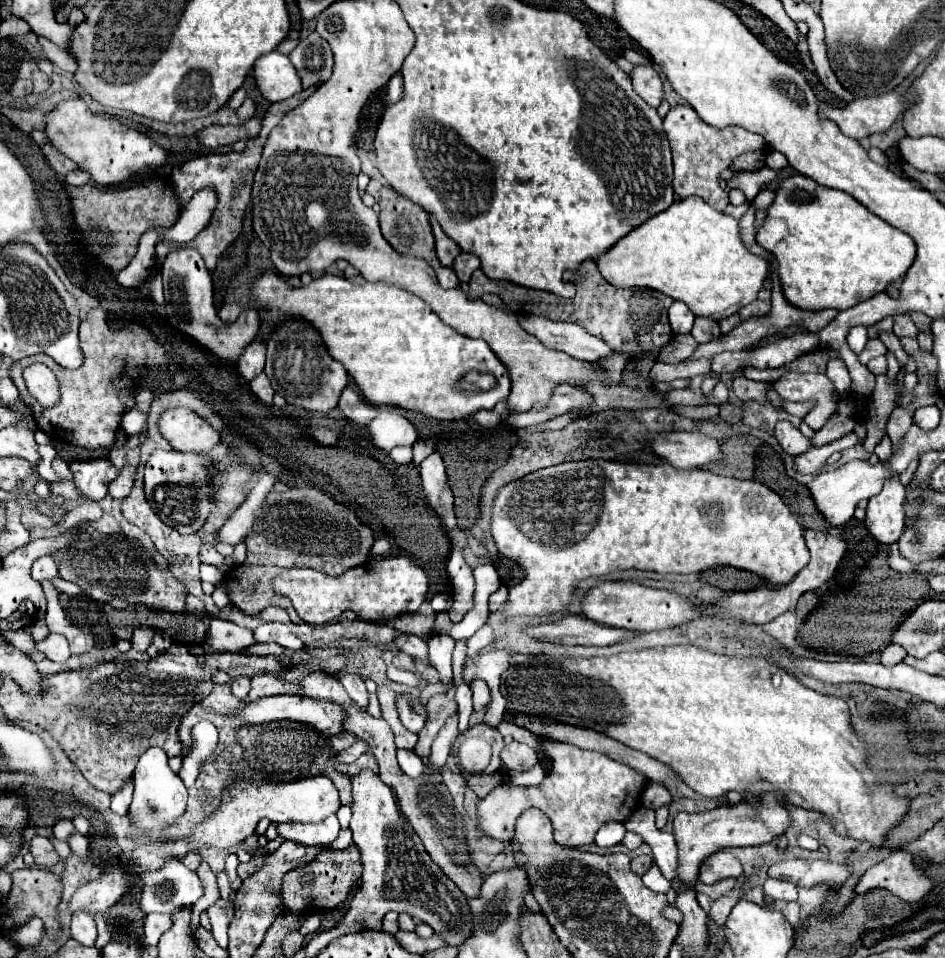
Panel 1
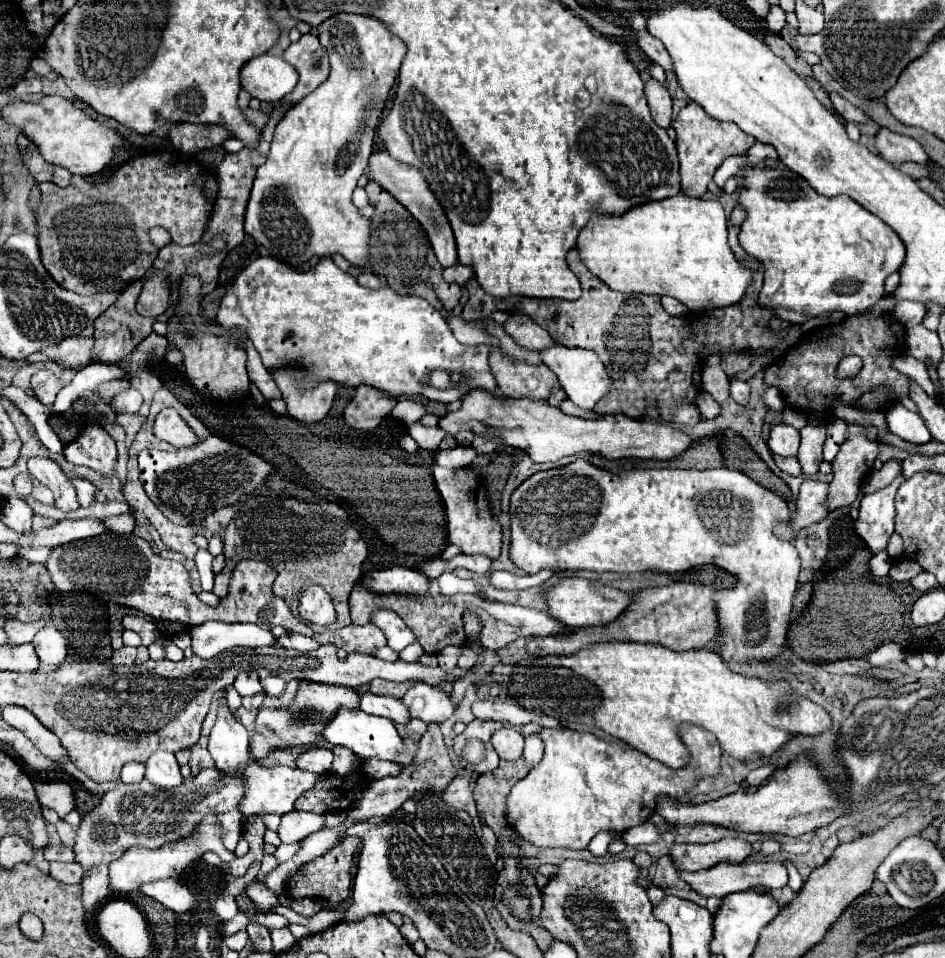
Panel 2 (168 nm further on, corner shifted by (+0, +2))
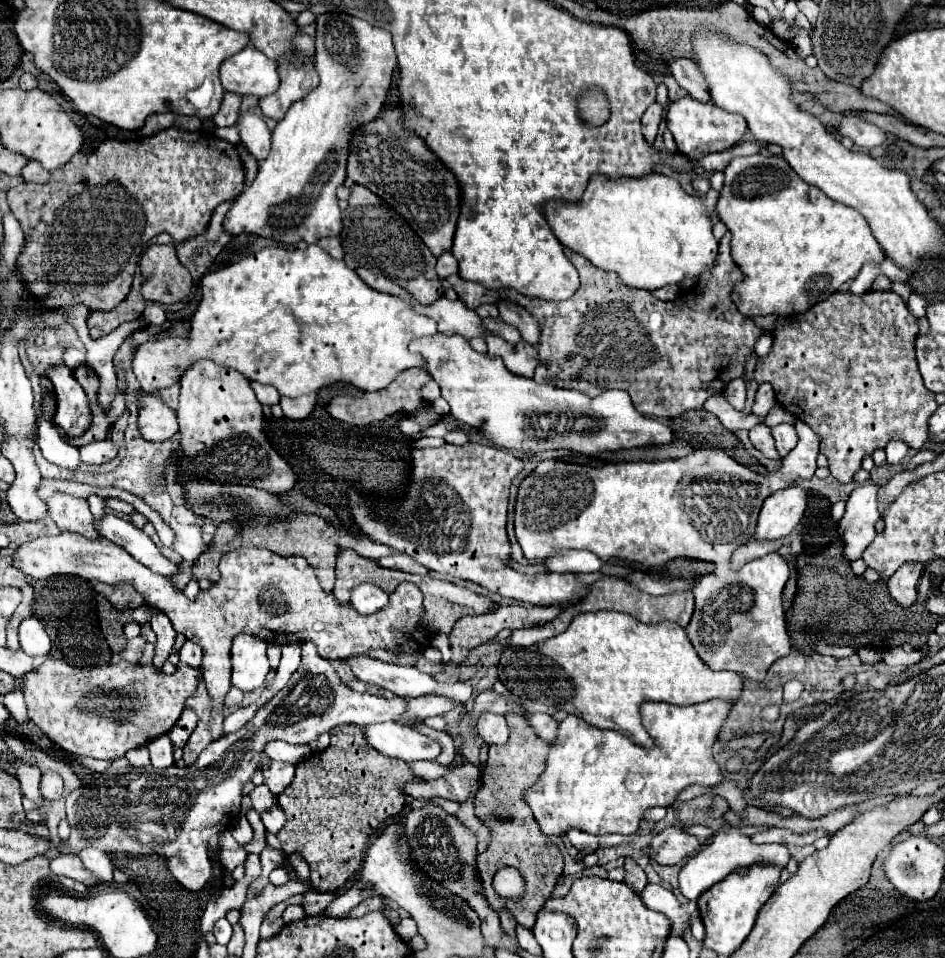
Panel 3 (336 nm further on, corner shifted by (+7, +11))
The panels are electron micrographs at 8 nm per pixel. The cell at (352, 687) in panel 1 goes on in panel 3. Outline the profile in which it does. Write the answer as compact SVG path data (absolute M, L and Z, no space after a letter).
M421 696L407 702L407 716L425 720L427 716L439 716L451 712L457 706L461 704L455 704L455 700L443 700L443 696Z

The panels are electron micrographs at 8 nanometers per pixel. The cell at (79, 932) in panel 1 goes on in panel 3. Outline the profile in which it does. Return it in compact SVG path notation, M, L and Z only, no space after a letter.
M85 848L77 856L85 864L85 868L91 870L93 874L97 874L103 882L113 880L113 864L111 864L111 860L109 860L109 856L105 852L101 852L97 848Z

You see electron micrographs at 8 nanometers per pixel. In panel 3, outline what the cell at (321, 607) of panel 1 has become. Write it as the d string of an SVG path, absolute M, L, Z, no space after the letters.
M391 554L391 556L385 556L385 558L379 560L379 564L381 564L383 568L403 570L403 572L411 572L411 574L427 574L427 572L429 572L423 564L415 562L415 560L413 560L411 556L407 556L407 554Z

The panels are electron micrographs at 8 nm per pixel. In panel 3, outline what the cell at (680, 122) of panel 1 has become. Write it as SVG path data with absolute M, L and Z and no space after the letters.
M685 96L677 102L671 102L665 120L667 120L667 128L671 130L671 134L677 142L679 152L685 154L689 160L701 160L707 154L723 152L723 150L735 146L737 142L741 142L741 138L747 132L747 124L745 124L743 116L725 112L711 102L703 104L691 96Z

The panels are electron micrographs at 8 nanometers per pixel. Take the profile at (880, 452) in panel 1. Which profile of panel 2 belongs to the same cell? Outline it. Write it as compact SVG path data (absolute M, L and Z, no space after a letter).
M898 475L888 487L864 495L860 503L860 515L856 519L856 533L866 541L866 545L878 553L886 549L890 535L894 533L894 495L904 481L902 475Z

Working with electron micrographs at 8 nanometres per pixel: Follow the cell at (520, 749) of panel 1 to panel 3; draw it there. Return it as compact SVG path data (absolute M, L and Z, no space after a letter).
M483 712L477 720L477 728L479 728L479 736L487 744L505 744L509 738L509 728L505 718L493 712Z

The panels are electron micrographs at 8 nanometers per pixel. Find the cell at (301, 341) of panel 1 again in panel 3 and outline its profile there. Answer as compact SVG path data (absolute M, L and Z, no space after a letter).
M307 394L307 396L299 396L299 398L281 398L279 404L287 418L303 420L311 414L311 410L315 406L315 398L317 398L317 394Z

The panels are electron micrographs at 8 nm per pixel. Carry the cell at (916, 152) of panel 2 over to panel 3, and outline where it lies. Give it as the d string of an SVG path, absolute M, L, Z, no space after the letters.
M845 116L843 122L837 126L837 132L841 136L847 136L855 142L855 146L871 150L875 146L881 146L885 142L885 132L881 132L881 128L877 128L875 124L869 124L861 118L855 116Z

